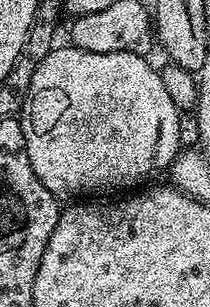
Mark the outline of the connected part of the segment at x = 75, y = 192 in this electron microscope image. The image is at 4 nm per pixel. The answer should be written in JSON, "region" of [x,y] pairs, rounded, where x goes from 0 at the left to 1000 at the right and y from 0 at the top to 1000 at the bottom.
{"region":[[[252,153],[181,228],[162,228],[90,381],[124,450],[124,502],[200,606],[271,645],[400,645],[414,625],[610,612],[757,547],[795,550],[867,482],[848,436],[857,368],[771,283],[757,231],[724,225],[690,186],[614,169],[448,176],[386,156],[286,153]]]}

